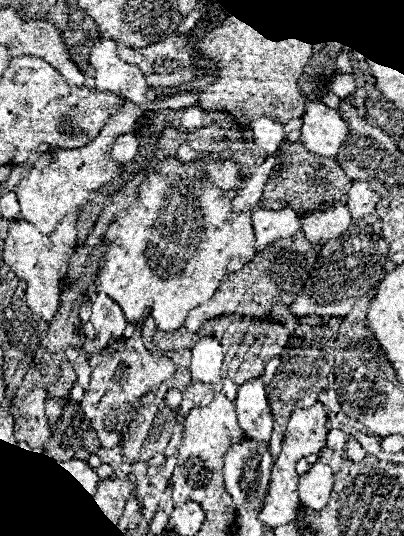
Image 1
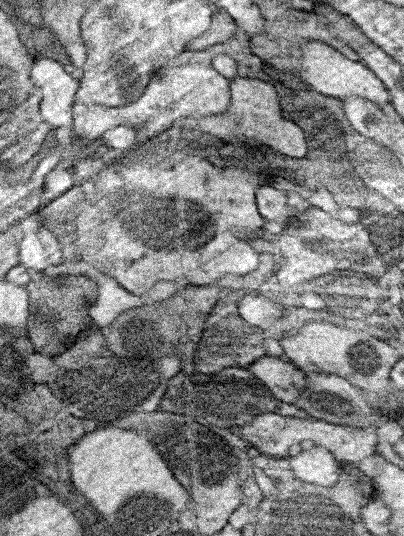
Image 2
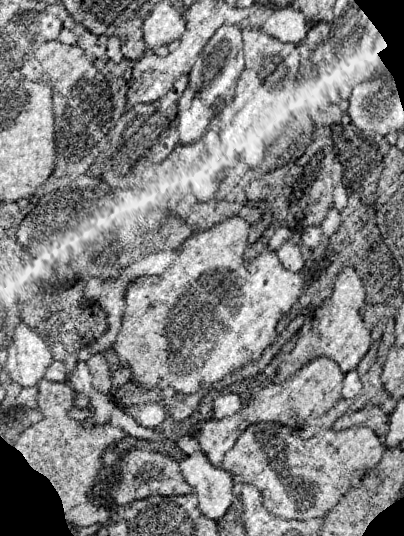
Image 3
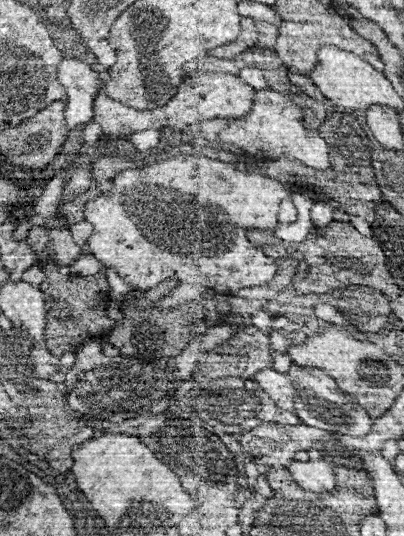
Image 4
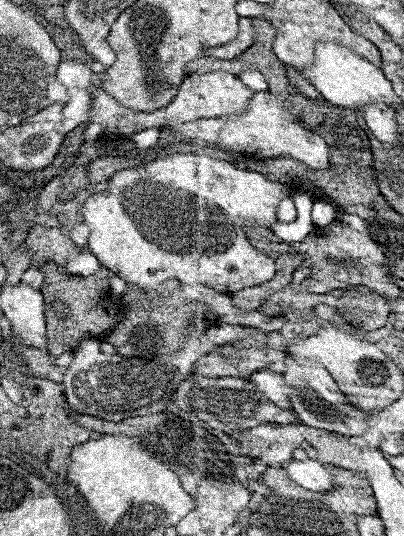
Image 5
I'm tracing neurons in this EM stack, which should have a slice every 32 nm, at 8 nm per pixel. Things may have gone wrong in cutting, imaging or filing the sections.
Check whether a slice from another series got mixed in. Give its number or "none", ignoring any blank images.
none

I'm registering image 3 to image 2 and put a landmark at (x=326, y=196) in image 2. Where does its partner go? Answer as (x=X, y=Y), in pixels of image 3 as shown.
(x=338, y=222)

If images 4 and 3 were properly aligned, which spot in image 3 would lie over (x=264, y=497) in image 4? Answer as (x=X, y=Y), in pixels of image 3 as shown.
(x=108, y=45)

